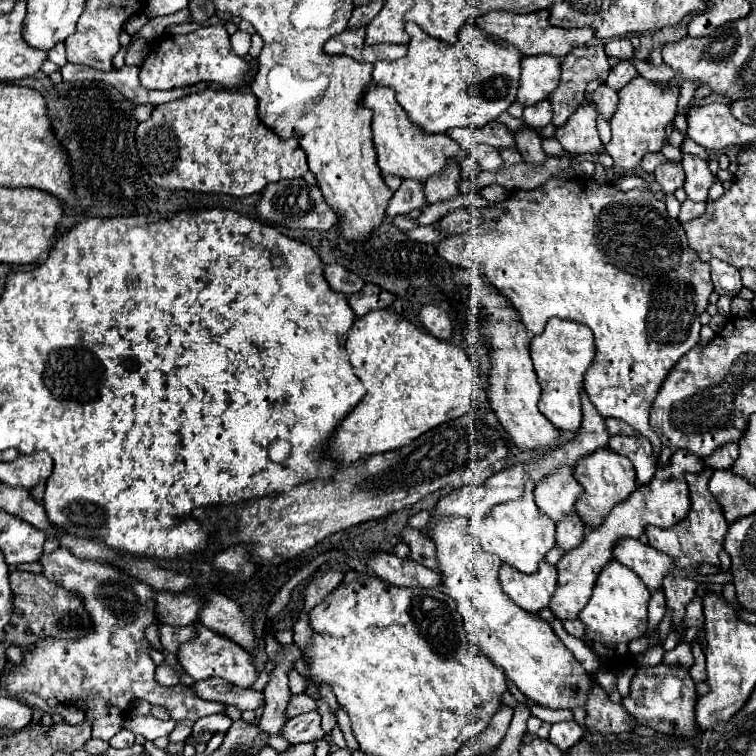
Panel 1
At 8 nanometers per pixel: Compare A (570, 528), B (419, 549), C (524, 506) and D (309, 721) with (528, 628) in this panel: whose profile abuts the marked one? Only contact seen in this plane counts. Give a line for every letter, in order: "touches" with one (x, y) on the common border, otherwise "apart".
A: apart
B: touches (435, 551)
C: touches (481, 544)
D: apart

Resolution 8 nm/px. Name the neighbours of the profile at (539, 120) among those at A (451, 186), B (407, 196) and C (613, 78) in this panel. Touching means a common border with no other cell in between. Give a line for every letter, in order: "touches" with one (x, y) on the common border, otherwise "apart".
A: apart
B: apart
C: apart

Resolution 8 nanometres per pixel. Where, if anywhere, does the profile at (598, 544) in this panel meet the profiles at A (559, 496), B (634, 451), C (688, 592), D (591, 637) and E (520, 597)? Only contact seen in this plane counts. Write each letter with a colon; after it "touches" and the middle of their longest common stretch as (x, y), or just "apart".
A: apart
B: touches (651, 478)
C: touches (689, 504)
D: touches (593, 586)
E: touches (555, 586)

